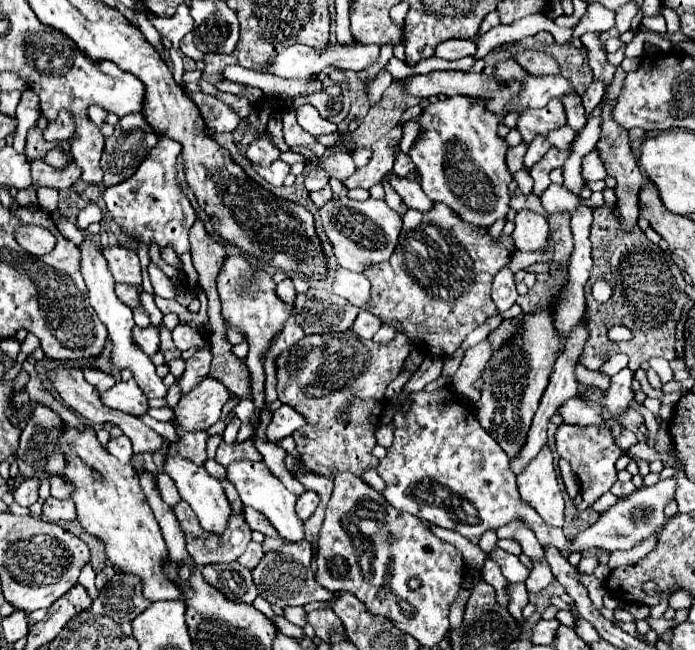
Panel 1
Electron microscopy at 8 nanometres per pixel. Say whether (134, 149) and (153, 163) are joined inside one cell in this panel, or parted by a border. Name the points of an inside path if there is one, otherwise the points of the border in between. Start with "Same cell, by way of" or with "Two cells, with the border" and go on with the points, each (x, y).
Two cells, with the border (128, 179), (137, 171), (137, 167), (141, 166), (143, 159), (149, 154), (149, 151), (152, 151), (153, 147), (157, 146), (158, 134)

